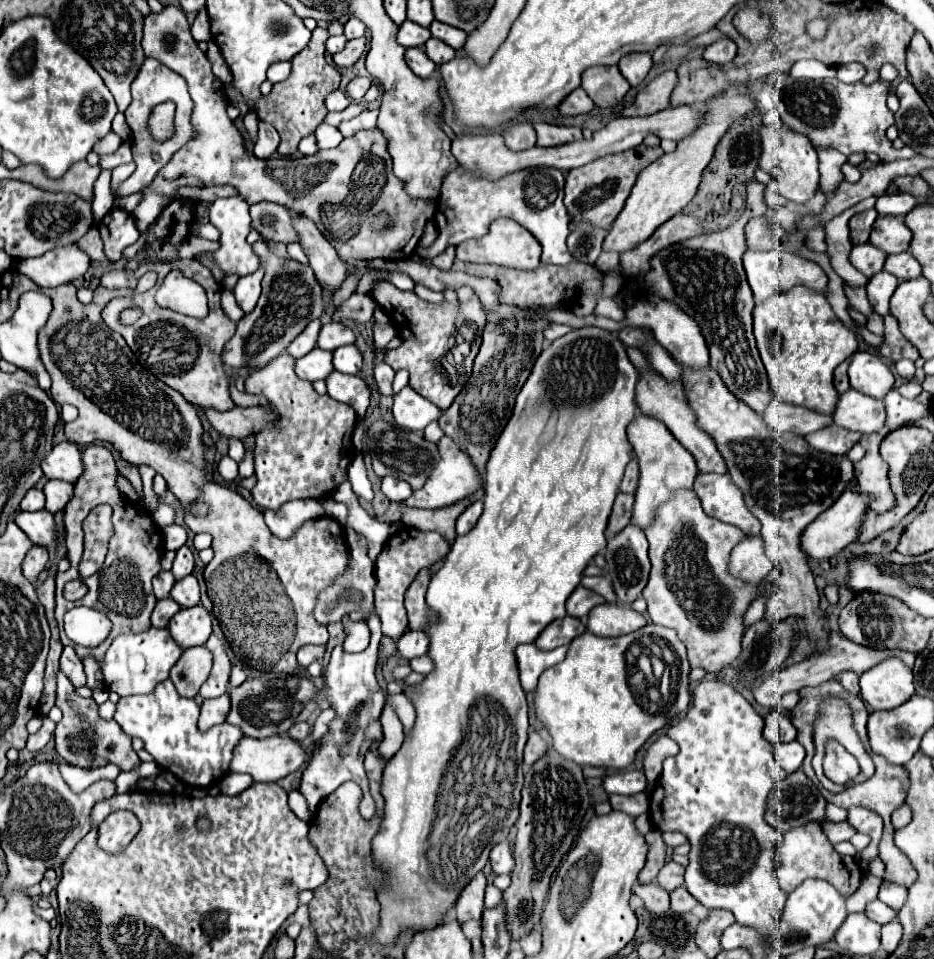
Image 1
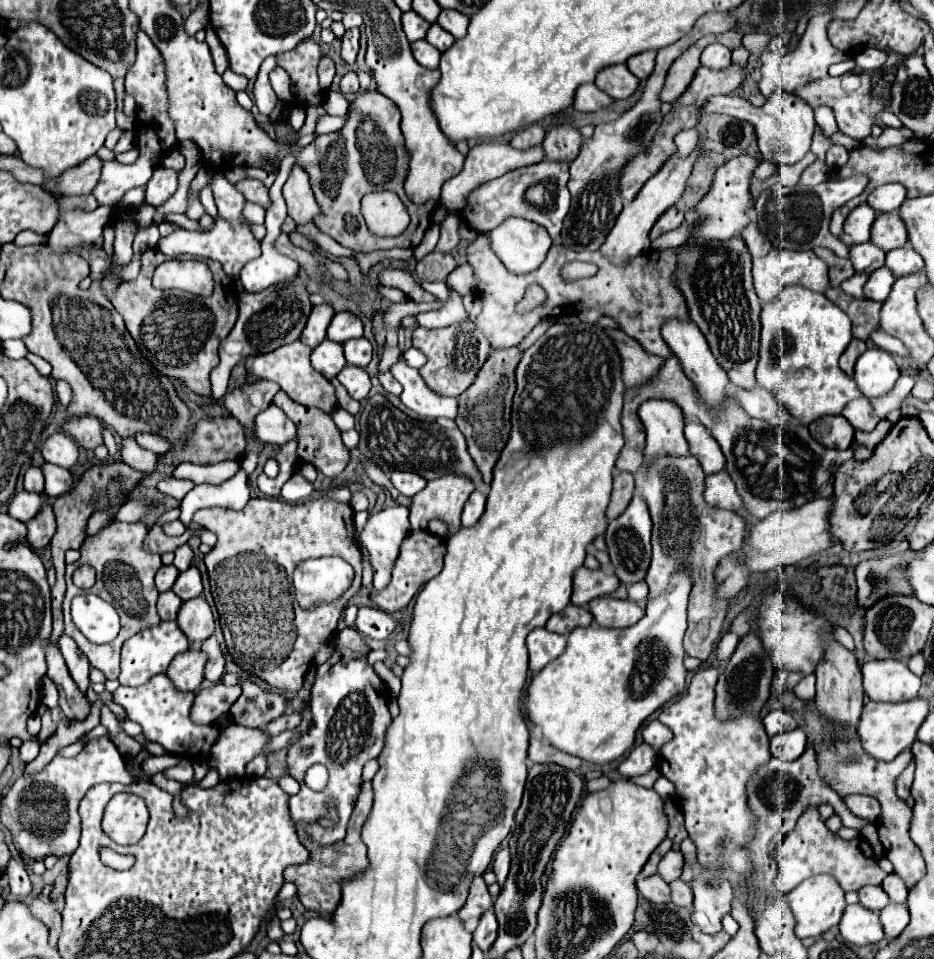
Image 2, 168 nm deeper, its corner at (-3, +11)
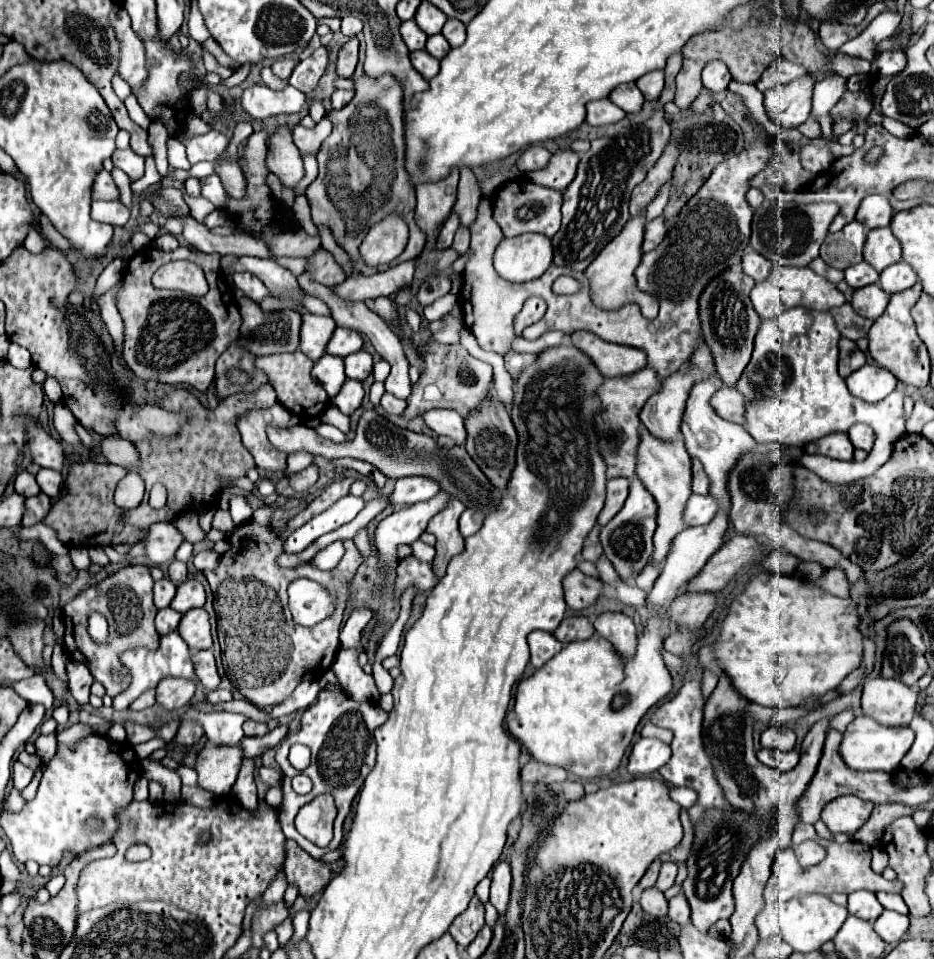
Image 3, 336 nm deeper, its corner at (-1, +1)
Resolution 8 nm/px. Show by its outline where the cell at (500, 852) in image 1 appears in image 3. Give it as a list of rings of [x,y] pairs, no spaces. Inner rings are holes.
[[[500,861],[492,871],[492,887],[490,887],[490,903],[498,909],[498,913],[506,913],[508,897],[510,897],[510,863]]]

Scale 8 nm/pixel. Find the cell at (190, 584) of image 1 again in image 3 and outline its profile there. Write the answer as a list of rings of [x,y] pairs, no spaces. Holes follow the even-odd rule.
[[[186,579],[184,583],[178,585],[176,597],[172,599],[170,607],[180,613],[186,613],[194,607],[204,607],[204,601],[206,601],[206,595],[204,595],[204,587],[200,585],[200,581]]]

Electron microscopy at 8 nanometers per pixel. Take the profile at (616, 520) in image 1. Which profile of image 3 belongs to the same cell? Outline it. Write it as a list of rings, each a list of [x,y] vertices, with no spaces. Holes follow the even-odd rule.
[[[616,477],[616,479],[610,479],[608,483],[606,483],[606,491],[608,491],[608,495],[606,495],[606,505],[604,505],[604,509],[602,509],[602,513],[600,513],[600,517],[598,517],[598,523],[600,525],[606,525],[618,511],[620,511],[620,507],[622,507],[622,503],[626,501],[626,497],[628,497],[628,479],[624,479],[624,477]]]

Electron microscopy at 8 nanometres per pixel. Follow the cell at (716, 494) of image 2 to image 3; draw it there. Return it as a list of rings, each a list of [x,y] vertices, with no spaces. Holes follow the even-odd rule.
[[[692,495],[684,515],[688,525],[706,525],[718,515],[718,501],[712,495]]]

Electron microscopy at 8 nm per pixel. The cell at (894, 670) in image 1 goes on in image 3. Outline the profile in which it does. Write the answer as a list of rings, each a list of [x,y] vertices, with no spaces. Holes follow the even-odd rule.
[[[866,679],[862,689],[862,711],[882,725],[908,725],[916,711],[918,693],[898,679]]]

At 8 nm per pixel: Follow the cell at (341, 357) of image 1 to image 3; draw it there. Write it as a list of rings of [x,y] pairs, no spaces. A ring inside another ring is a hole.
[[[358,351],[354,355],[348,355],[344,359],[346,363],[346,377],[364,381],[372,373],[372,355],[366,351]]]

